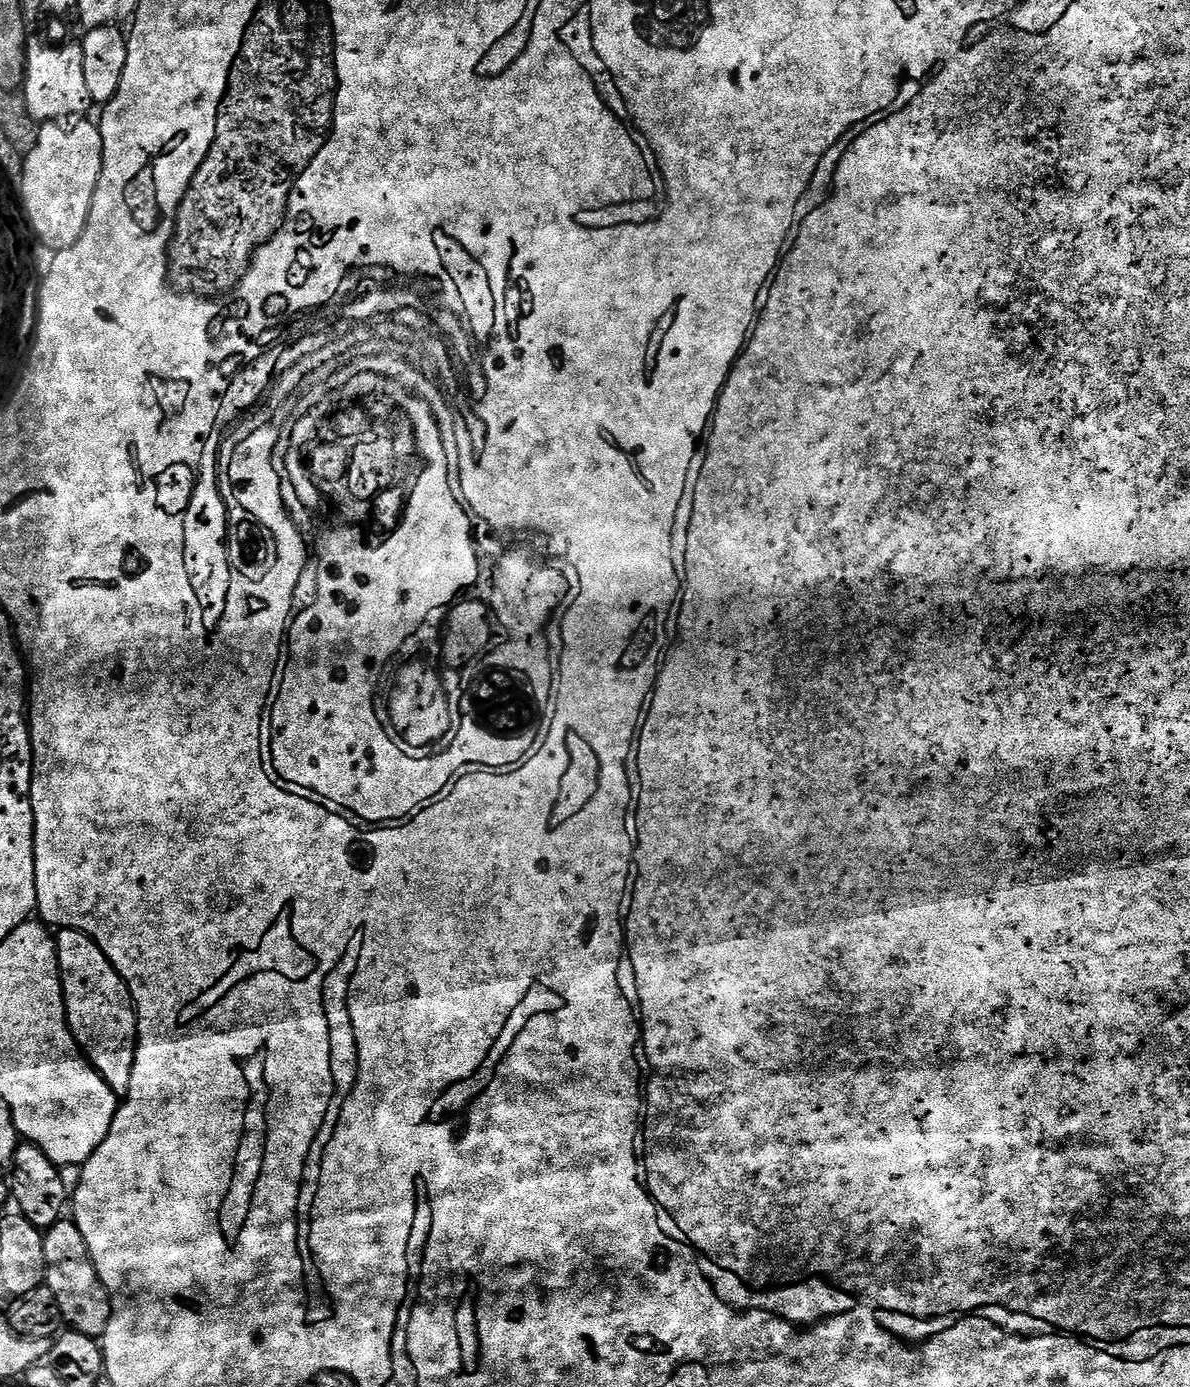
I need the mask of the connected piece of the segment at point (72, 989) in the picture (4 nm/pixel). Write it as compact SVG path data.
M62 928L55 937L68 1028L84 1059L108 1083L110 1090L117 1094L127 1093L136 1057L136 1006L130 990L106 954L102 954L95 940L87 934Z

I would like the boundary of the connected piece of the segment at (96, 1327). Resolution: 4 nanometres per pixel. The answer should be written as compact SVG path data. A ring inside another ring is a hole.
M62 1218L53 1228L43 1233L46 1286L54 1290L60 1319L71 1331L81 1332L93 1338L103 1337L112 1317L112 1300L98 1278L94 1262L88 1253L86 1238L78 1230L75 1219Z

